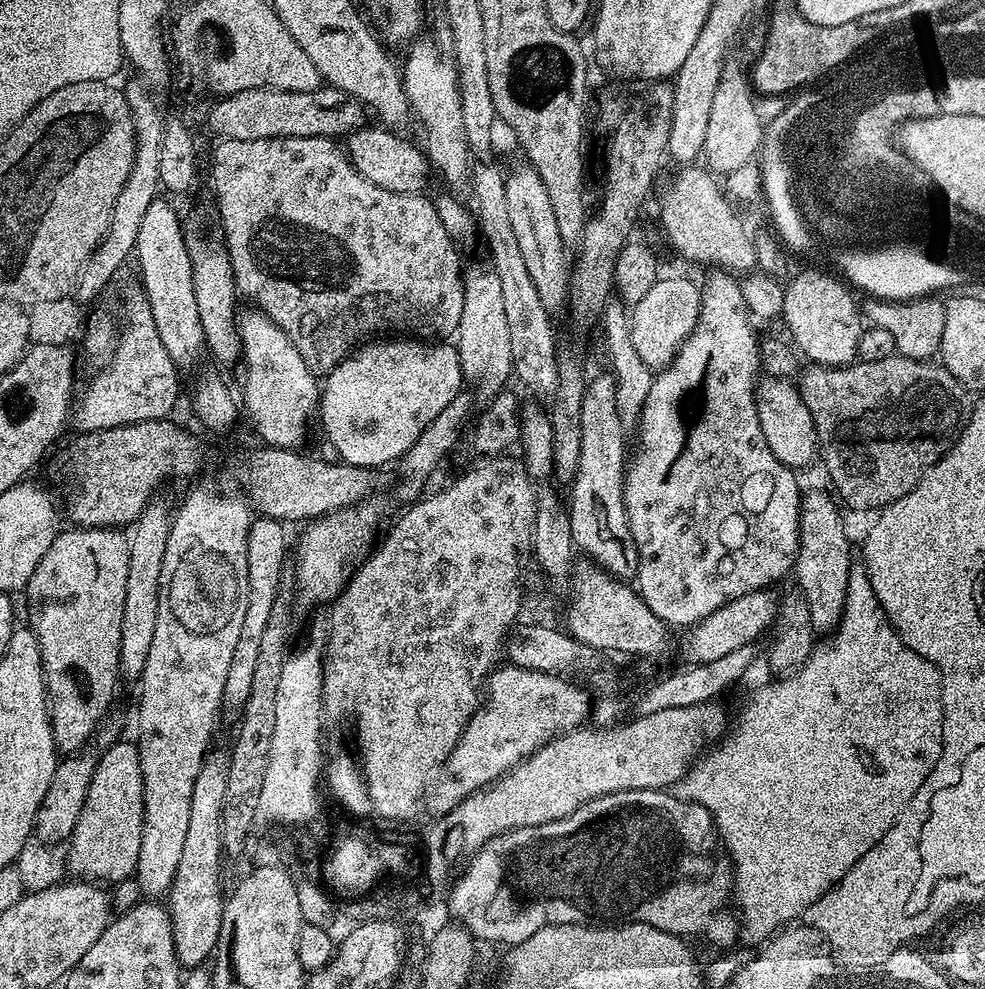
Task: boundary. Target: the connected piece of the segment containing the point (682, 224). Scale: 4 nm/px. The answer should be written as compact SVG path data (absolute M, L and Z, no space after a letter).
M681 167L679 169L680 173L673 178L672 185L665 190L664 197L660 200L660 220L664 223L664 232L668 235L669 242L688 260L697 260L700 264L712 264L708 266L722 272L731 272L733 274L751 273L757 265L752 236L749 230L747 232L744 229L743 222L736 217L735 210L731 208L733 205L725 196L721 185L719 188L712 181L714 179L713 175L703 167L701 167L702 169L696 167Z

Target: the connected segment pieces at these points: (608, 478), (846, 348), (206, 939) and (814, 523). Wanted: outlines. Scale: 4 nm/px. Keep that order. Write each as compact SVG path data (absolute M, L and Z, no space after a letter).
M611 374L605 376L596 376L587 381L584 397L582 398L582 458L578 460L578 474L572 480L570 491L572 491L572 501L567 501L566 511L570 518L570 530L572 531L572 543L577 549L584 551L583 555L592 563L600 565L605 572L609 572L614 578L632 578L636 575L636 567L640 559L638 558L638 550L634 546L634 534L630 534L630 522L626 514L626 506L624 505L624 469L626 467L626 452L624 456L624 436L626 429L622 426L622 422L618 418L618 402L616 401L616 378Z
M816 266L804 267L808 268L802 269L798 274L796 272L787 281L782 322L788 327L786 332L791 343L804 356L808 355L812 364L823 364L825 368L842 368L853 363L860 351L860 339L866 331L861 305L860 308L856 305L856 300L852 297L853 289L846 286L843 279Z
M216 747L204 757L198 782L194 782L194 798L190 798L190 827L186 830L182 858L178 862L178 870L174 870L172 887L166 893L174 950L181 965L188 970L201 967L215 953L222 930L226 892L220 889L220 860L224 856L222 810L226 798L228 758L229 753L225 749L223 752Z
M820 492L817 496L805 495L800 502L800 549L796 555L796 567L794 577L800 583L800 594L807 602L809 618L812 629L826 636L835 631L840 624L841 614L844 612L846 590L844 585L850 578L851 566L854 562L852 557L852 544L848 541L848 532L844 529L844 520L836 509L837 501L831 495Z

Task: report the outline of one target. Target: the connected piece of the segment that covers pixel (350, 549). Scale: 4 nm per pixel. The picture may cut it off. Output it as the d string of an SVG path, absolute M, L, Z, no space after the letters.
M365 502L337 512L329 512L327 516L313 519L305 527L309 528L301 534L300 541L296 544L295 587L298 589L299 599L301 596L308 604L327 605L335 601L341 590L347 586L350 575L348 560L363 561L377 539L376 523L380 520L380 508L372 503Z

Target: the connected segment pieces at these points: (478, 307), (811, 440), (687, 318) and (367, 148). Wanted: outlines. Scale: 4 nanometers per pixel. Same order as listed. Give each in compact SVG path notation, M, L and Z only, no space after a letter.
M491 267L467 269L464 272L464 297L462 298L462 318L460 330L454 340L456 353L460 355L460 365L465 381L477 384L487 394L495 394L505 387L504 384L513 375L512 351L510 350L510 326L506 326L506 306L502 306L502 282Z
M765 375L756 386L756 409L762 434L766 434L766 446L774 450L774 458L793 470L800 470L803 464L817 459L814 418L810 418L810 410L806 410L806 402L800 396L799 387L791 379Z
M680 276L657 278L642 302L631 305L630 315L638 358L653 370L669 367L700 317L700 288Z
M365 126L351 132L346 137L346 151L349 160L358 170L362 180L369 180L375 188L390 190L398 194L420 194L425 191L428 184L428 175L433 175L434 168L427 155L420 152L414 145L403 140L400 136L395 136L395 131L384 126Z

